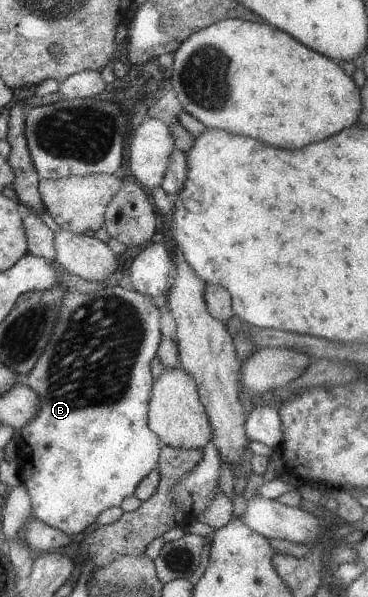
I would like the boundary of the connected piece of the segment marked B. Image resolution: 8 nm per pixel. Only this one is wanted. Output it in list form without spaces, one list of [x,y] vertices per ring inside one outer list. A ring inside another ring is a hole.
[[[104,285],[104,289],[94,293],[69,293],[64,292],[60,301],[59,311],[55,324],[50,333],[50,339],[44,345],[36,364],[30,372],[24,375],[23,383],[36,393],[39,398],[39,409],[21,429],[16,432],[19,441],[18,455],[22,457],[24,465],[30,465],[30,475],[21,485],[29,498],[31,515],[45,525],[68,535],[81,533],[87,526],[95,522],[99,513],[104,510],[120,506],[124,497],[133,495],[136,485],[150,472],[157,468],[159,441],[157,436],[147,427],[147,402],[149,399],[153,376],[150,372],[150,361],[155,357],[160,342],[161,328],[159,327],[159,312],[151,305],[150,297],[142,296],[136,291],[122,289],[113,285]]]

